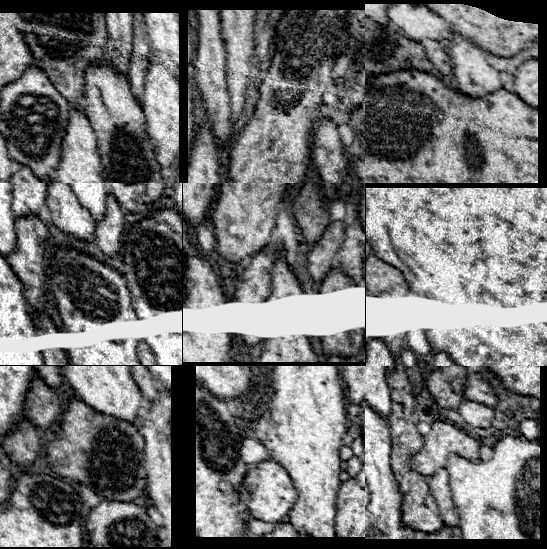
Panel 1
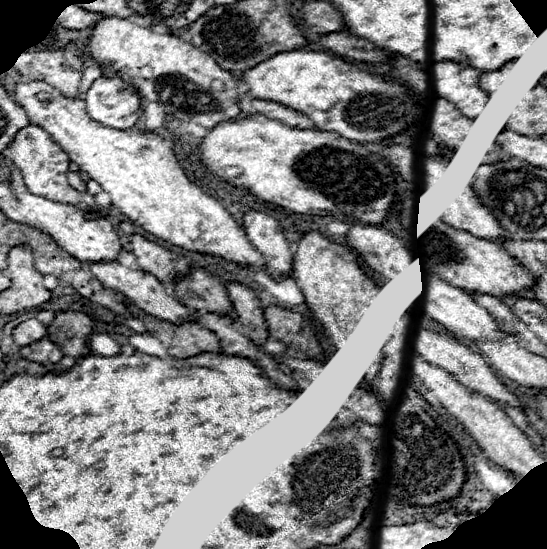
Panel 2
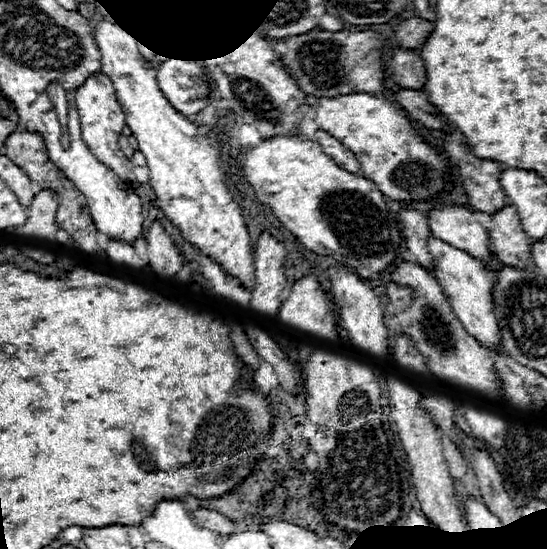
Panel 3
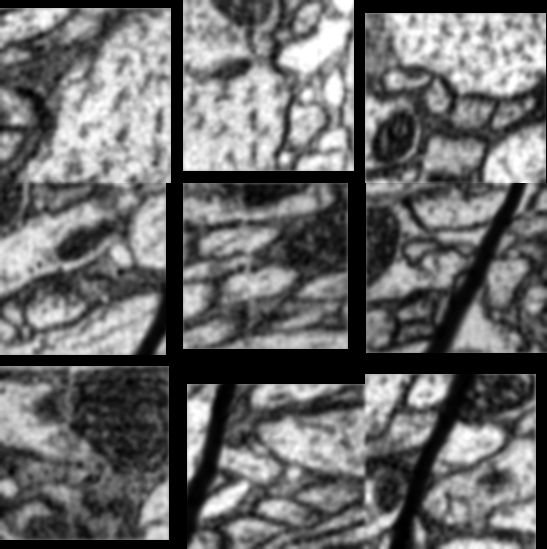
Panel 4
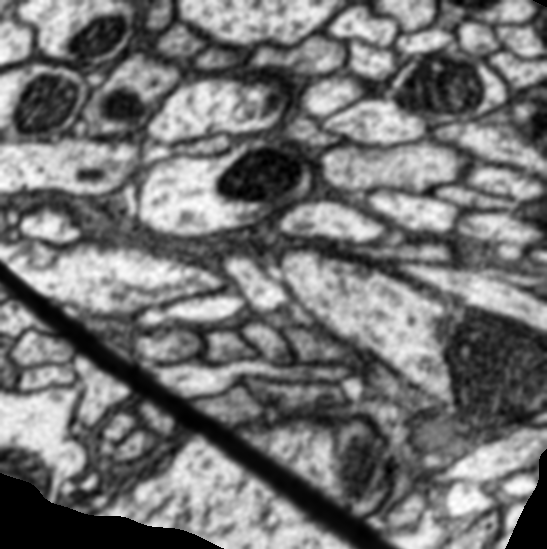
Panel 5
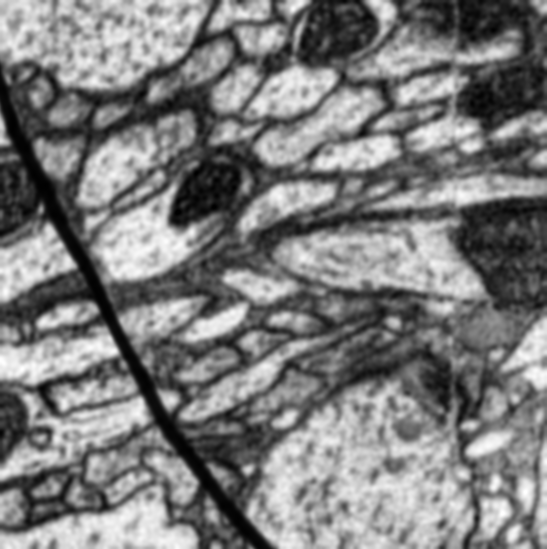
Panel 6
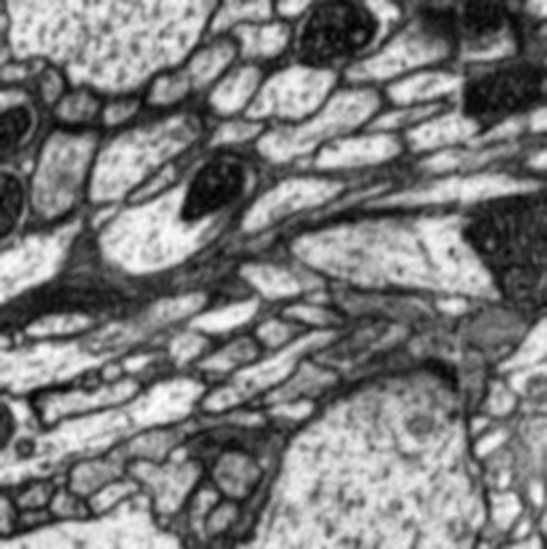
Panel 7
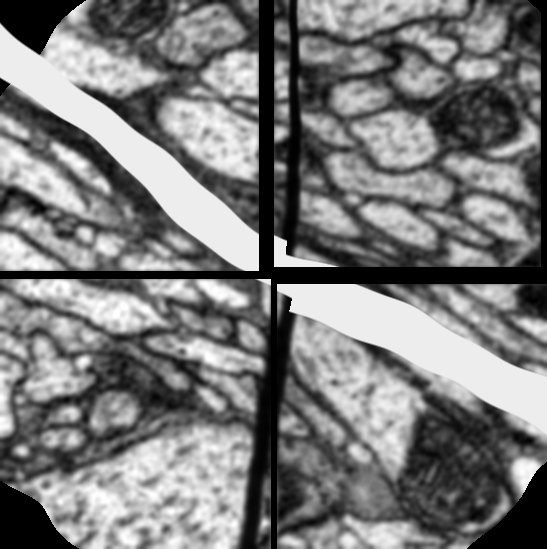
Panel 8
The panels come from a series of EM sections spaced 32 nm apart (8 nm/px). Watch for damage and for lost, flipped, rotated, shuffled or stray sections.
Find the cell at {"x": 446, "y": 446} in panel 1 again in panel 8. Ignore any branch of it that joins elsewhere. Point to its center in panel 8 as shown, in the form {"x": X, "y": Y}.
{"x": 54, "y": 379}

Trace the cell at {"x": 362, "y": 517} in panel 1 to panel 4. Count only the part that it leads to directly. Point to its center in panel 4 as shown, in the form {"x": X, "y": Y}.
{"x": 437, "y": 211}

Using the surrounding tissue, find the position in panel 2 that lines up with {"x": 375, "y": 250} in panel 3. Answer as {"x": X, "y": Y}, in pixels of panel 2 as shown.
{"x": 368, "y": 191}

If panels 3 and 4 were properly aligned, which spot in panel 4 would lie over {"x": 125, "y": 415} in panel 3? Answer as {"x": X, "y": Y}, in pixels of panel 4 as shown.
{"x": 187, "y": 79}

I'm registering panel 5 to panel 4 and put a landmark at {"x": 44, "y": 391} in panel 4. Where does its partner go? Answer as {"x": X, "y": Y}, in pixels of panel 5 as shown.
{"x": 434, "y": 309}

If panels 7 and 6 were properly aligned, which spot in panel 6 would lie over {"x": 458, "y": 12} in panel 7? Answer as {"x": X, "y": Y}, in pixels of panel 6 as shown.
{"x": 454, "y": 14}

